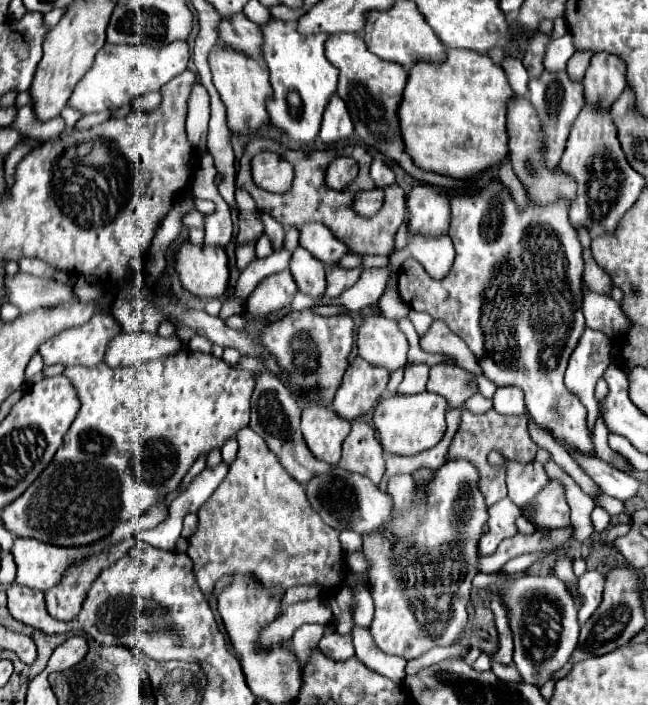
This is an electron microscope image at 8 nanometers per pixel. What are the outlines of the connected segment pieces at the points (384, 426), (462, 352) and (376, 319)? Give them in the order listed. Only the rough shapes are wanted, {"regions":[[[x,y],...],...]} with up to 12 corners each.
{"regions":[[[387,395],[373,423],[383,451],[415,455],[445,435],[447,401]],[[433,321],[419,343],[423,351],[447,355],[457,367],[483,375],[461,337]],[[365,315],[357,353],[395,371],[407,361],[407,339],[397,321]]]}

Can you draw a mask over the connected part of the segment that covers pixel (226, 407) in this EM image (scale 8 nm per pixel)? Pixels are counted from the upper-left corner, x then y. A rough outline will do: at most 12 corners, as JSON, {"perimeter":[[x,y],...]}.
{"perimeter":[[97,313],[39,347],[81,409],[11,533],[93,543],[249,425],[261,361],[101,361]]}

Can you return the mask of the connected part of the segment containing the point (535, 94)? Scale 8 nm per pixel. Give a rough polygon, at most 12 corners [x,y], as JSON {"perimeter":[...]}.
{"perimeter":[[565,71],[529,81],[541,121],[545,167],[555,169],[577,113],[583,85]]}

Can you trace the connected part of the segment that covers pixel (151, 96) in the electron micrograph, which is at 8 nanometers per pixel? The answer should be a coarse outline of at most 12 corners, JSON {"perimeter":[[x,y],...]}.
{"perimeter":[[147,93],[133,101],[141,111],[157,109],[161,95]]}

